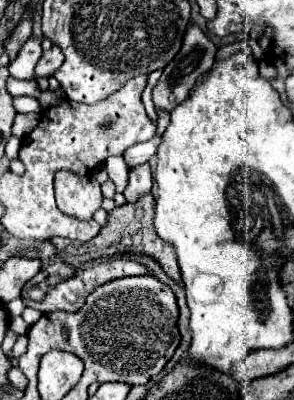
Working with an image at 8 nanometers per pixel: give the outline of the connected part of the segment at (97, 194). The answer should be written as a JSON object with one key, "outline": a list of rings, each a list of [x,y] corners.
{"outline":[[[68,170],[56,172],[54,190],[58,208],[64,214],[76,216],[80,220],[90,220],[104,200],[100,184],[94,176],[78,176]]]}

